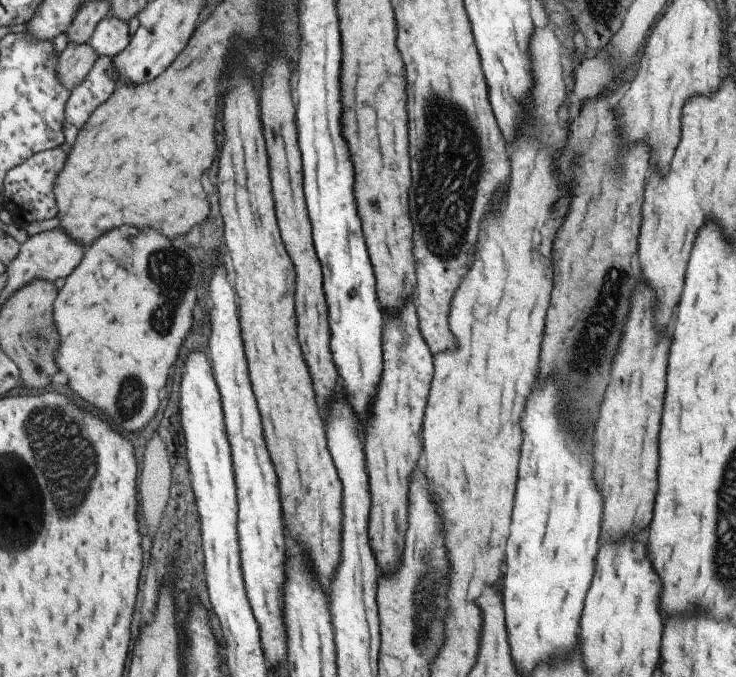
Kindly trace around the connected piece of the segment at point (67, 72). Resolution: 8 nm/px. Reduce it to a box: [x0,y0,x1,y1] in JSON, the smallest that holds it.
[55,42,97,90]

